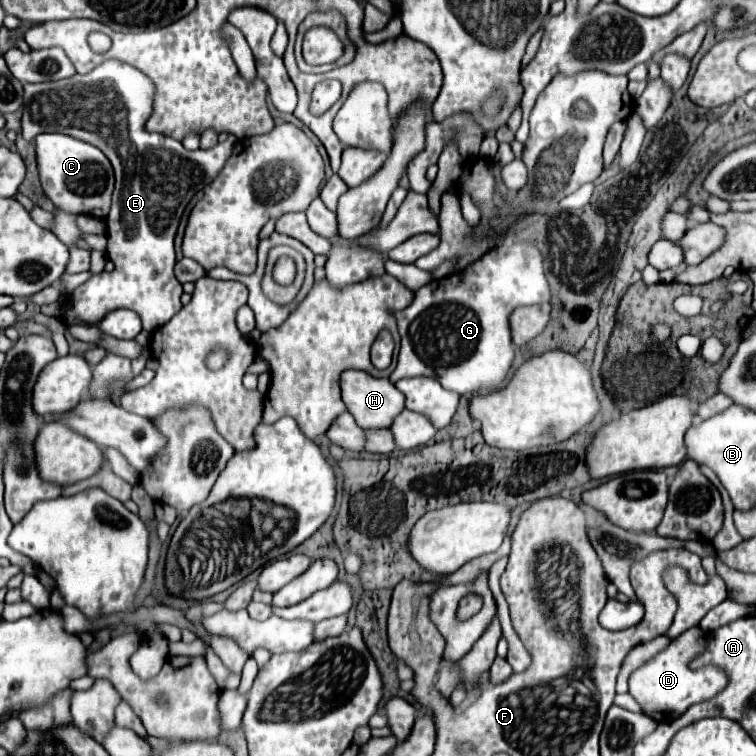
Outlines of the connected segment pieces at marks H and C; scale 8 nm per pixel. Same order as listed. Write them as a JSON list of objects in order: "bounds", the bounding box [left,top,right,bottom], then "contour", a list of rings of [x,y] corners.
[{"bounds":[340,370,406,430],"contour":[[[364,370],[342,372],[340,388],[342,388],[342,400],[348,408],[348,412],[366,430],[368,428],[390,428],[392,420],[406,408],[404,406],[404,394],[400,394],[400,390],[396,390],[388,378],[374,378]]]},{"bounds":[34,134,114,218],"contour":[[[40,134],[34,140],[40,182],[46,196],[56,208],[74,214],[90,214],[106,218],[114,190],[114,170],[110,160],[88,142],[80,142],[68,134]]]}]

